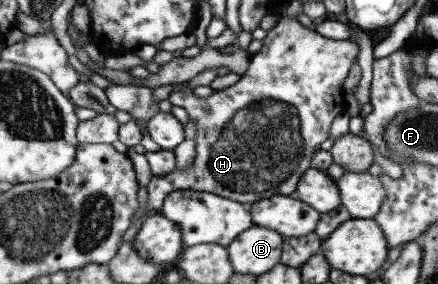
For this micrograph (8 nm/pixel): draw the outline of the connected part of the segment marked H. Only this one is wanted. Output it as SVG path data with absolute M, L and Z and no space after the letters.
M280 17L277 24L267 32L266 37L263 39L261 49L253 54L252 61L249 70L242 75L237 84L224 88L222 91L214 91L209 98L201 98L197 96L193 88L181 87L181 89L175 89L168 96L169 102L175 106L180 106L187 110L190 120L195 122L198 133L196 136L197 141L197 156L193 161L193 164L188 169L175 169L172 173L166 174L162 177L153 177L149 183L149 202L143 209L139 208L132 220L133 226L135 222L138 222L142 218L143 213L153 215L160 214L165 203L167 203L178 191L193 190L210 192L225 198L241 201L243 204L256 203L258 200L271 199L277 195L289 196L294 194L297 187L300 184L300 180L303 178L305 172L309 170L309 167L313 166L314 155L319 148L319 144L323 144L325 140L329 140L329 130L331 130L331 124L337 116L341 115L346 110L345 102L345 81L351 77L351 70L353 64L357 62L357 56L359 56L359 46L353 39L339 40L333 37L323 36L318 30L303 26L301 22L296 19L289 19L287 17Z

